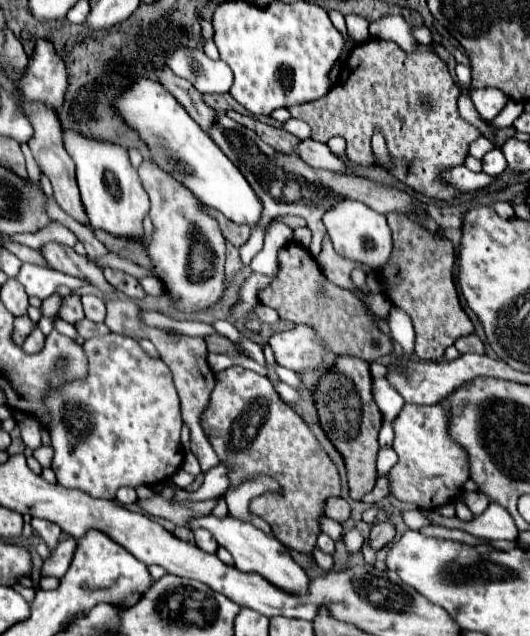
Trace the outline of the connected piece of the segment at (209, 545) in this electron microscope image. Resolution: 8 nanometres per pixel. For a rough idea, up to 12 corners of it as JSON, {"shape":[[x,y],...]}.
{"shape":[[196,530],[196,546],[216,554],[218,542],[206,530]]}

